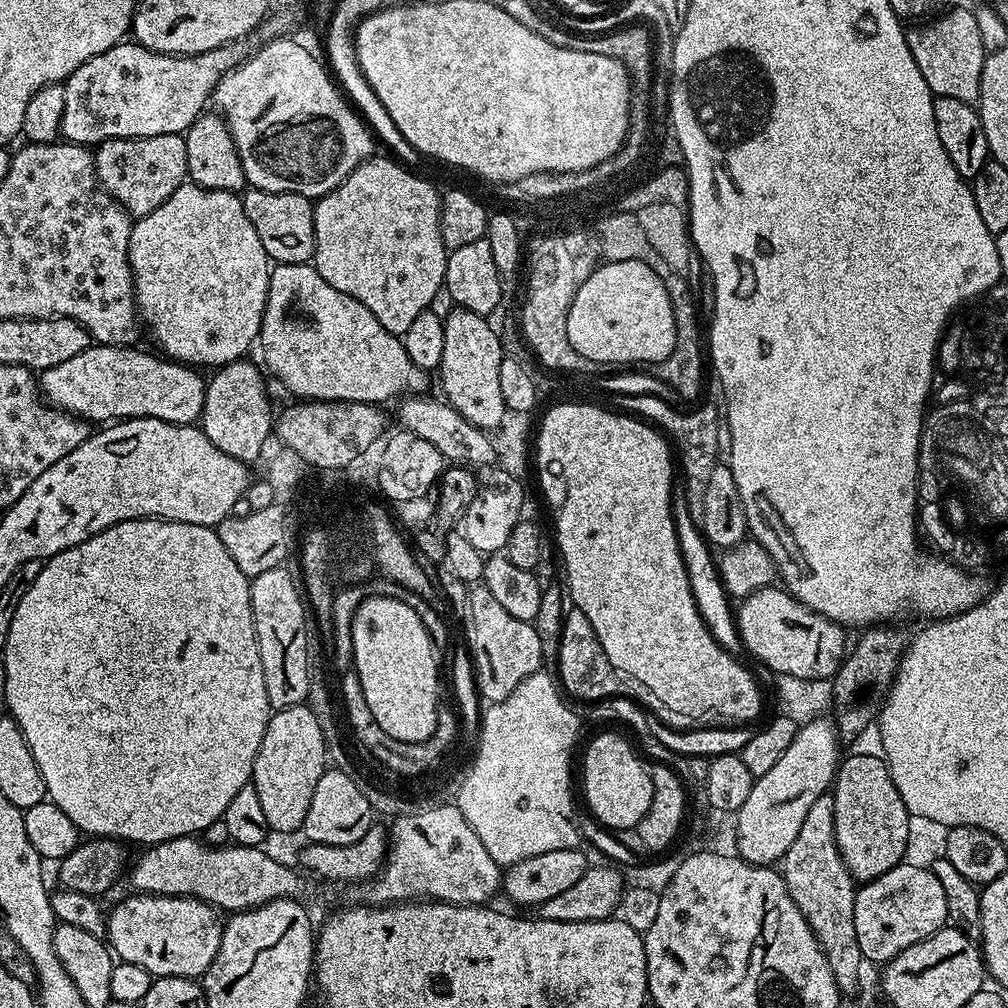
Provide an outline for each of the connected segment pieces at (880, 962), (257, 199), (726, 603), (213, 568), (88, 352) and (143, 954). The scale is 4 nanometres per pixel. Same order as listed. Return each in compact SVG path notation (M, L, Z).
M908 863L895 864L886 874L876 880L867 881L856 893L854 930L858 934L860 954L865 961L873 960L877 966L883 966L898 954L902 954L906 946L914 946L914 942L930 938L930 934L945 927L948 920L946 890L942 890L942 882L938 882L938 878L927 867L919 868L916 864Z
M252 188L243 193L242 199L246 218L250 218L250 226L254 226L269 261L276 264L306 264L315 257L314 204L309 197L297 192L267 192Z
M673 495L672 517L674 518L674 526L678 534L678 550L682 554L682 562L686 566L686 574L690 582L690 590L694 594L694 602L698 606L698 614L702 614L702 622L706 622L706 626L714 639L730 655L739 657L745 651L745 647L740 641L740 628L736 624L734 604L720 577L720 566L717 557L714 555L708 541L705 540L704 535L700 533L700 528L696 525L694 518L690 514L687 495Z
M127 520L121 524L110 526L82 542L78 546L70 546L70 550L62 550L57 556L51 556L44 561L42 574L34 578L34 582L26 590L22 602L12 610L12 621L10 622L10 634L6 638L6 646L2 649L2 662L6 666L6 705L7 715L15 720L22 730L26 742L30 746L30 754L34 754L34 762L42 774L42 782L47 799L58 806L58 810L64 811L66 818L74 822L76 829L81 834L87 834L92 838L107 838L127 842L129 845L151 846L161 844L174 838L183 836L195 837L203 828L208 828L212 823L223 817L226 806L230 806L230 798L242 790L242 786L249 783L252 778L252 767L258 754L258 746L262 746L262 734L266 734L268 718L273 709L266 698L266 678L262 674L262 658L256 641L256 627L252 617L252 603L250 602L250 577L238 570L234 558L230 558L226 546L222 546L222 538L218 538L215 527L194 526L186 522L174 522L173 520Z
M93 343L86 350L82 350L82 354L74 354L74 358L69 358L58 366L43 369L38 376L38 387L45 401L53 408L60 408L71 416L79 416L89 422L116 422L121 418L145 416L171 424L195 425L204 405L205 377L200 377L195 367L181 364L171 358L151 356L150 353L139 352L138 349L136 346Z
M131 894L106 916L106 940L120 960L142 966L154 978L173 976L196 980L203 977L218 954L224 933L221 917L213 905L190 896Z

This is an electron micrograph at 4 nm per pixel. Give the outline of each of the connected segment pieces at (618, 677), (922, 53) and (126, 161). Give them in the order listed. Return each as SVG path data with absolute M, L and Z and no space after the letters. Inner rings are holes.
M575 606L569 607L564 614L555 671L558 673L559 687L569 697L572 695L573 701L601 702L612 697L628 697L647 709L651 715L656 716L667 727L679 730L689 727L690 722L686 718L686 714L678 714L678 710L670 710L670 706L665 706L655 694L650 694L650 690L646 690L646 686L642 686L642 682L638 682L638 678L630 678L630 674L613 666L610 658L606 658L606 650L602 650L602 642L598 642L598 634L594 634L594 626L590 626L590 618L586 618L586 614L582 614L582 610L578 610Z
M971 7L954 8L927 22L912 26L917 28L909 27L906 32L908 45L933 97L958 98L958 102L975 105L980 98L982 66L986 53L982 46L982 37L978 34L975 11Z
M181 134L140 136L137 140L114 138L95 145L96 176L100 184L133 217L158 210L178 186L188 180L186 142Z

